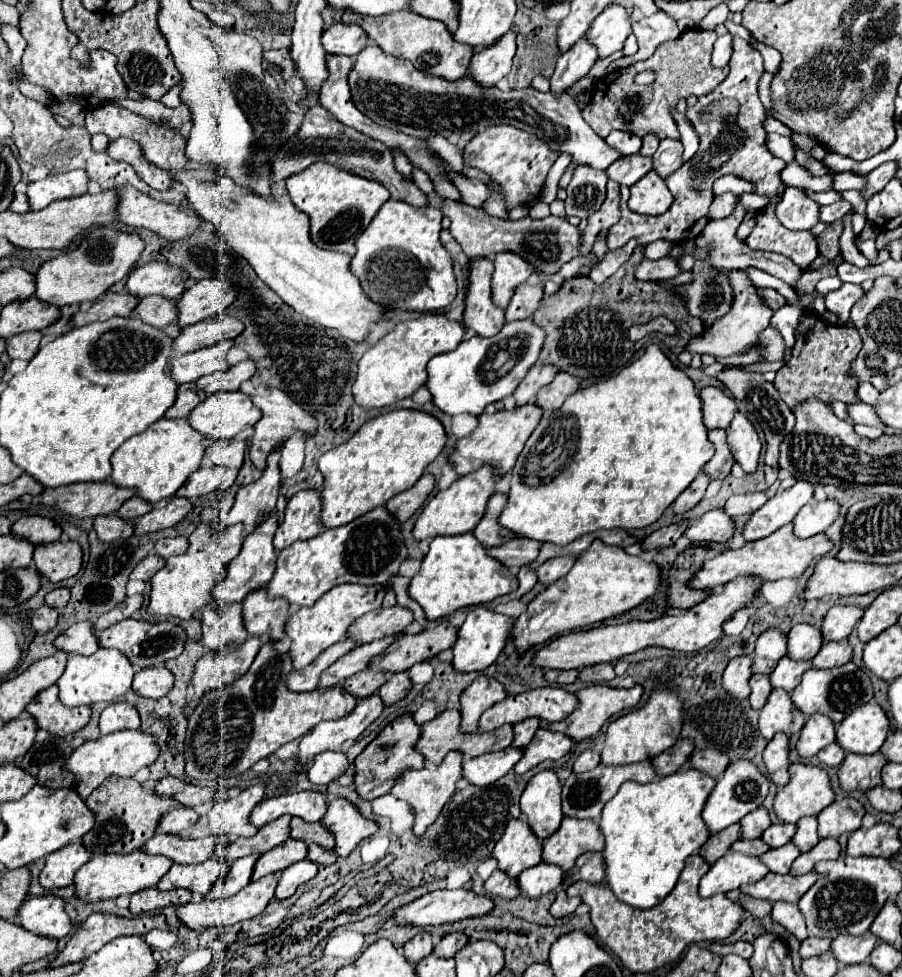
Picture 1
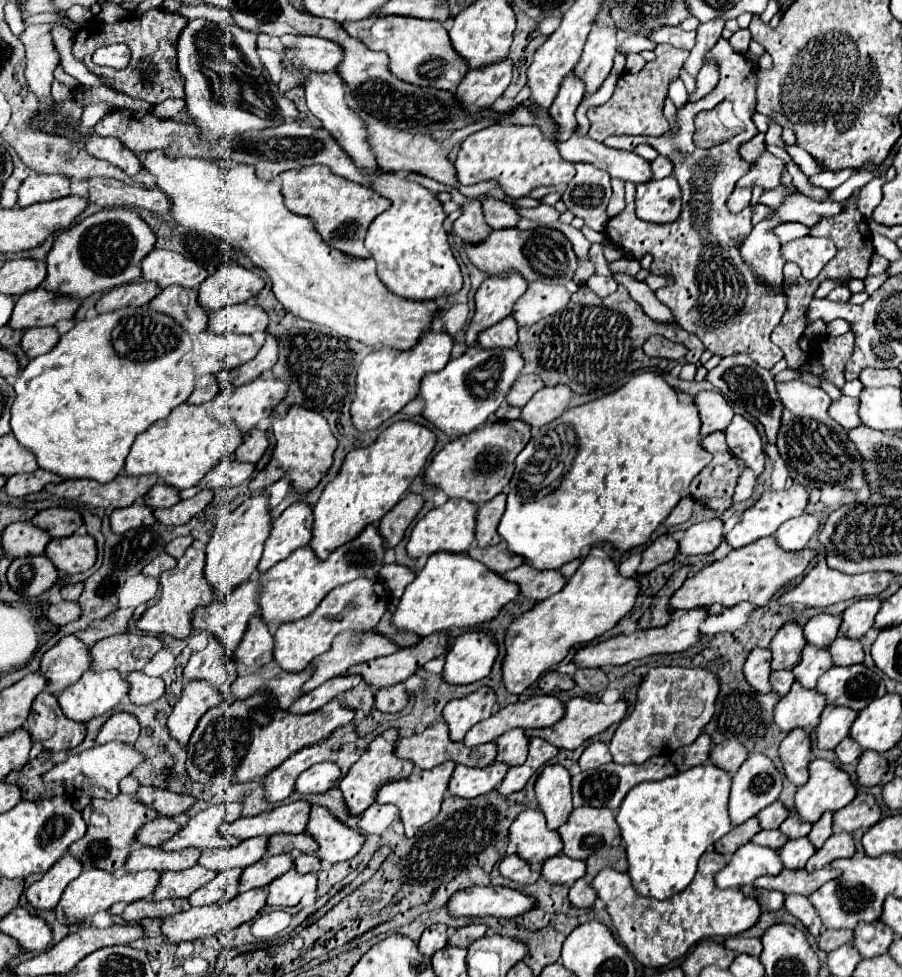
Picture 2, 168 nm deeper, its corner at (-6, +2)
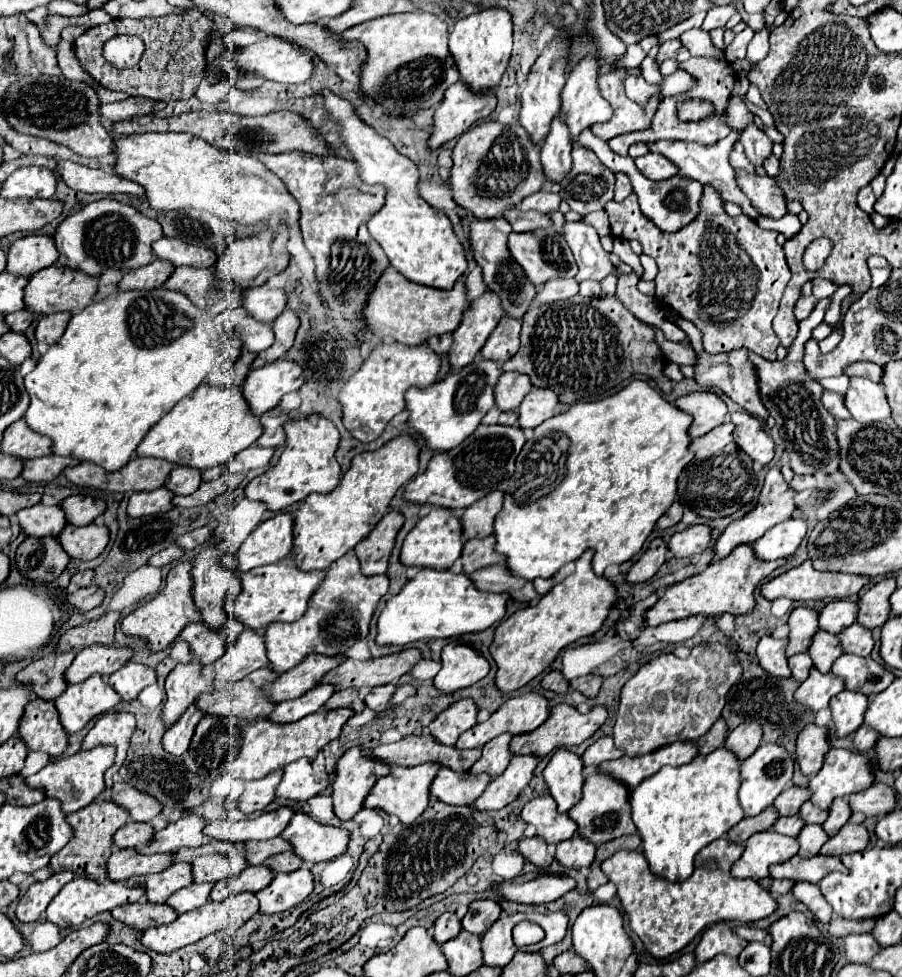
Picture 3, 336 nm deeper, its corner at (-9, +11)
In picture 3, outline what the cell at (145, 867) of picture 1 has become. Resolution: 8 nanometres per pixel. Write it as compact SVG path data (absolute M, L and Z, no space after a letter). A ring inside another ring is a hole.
M76 876L72 882L68 882L58 894L56 898L50 902L50 906L46 908L46 920L52 924L58 924L60 928L70 924L70 926L80 926L84 920L112 910L120 904L128 904L128 902L140 902L144 898L144 888L140 886L126 886L124 882L114 882L114 880L106 880L106 882L96 882L90 876Z

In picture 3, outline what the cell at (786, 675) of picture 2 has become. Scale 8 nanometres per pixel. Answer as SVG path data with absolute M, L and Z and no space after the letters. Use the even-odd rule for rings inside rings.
M796 654L788 658L788 666L792 670L792 678L796 682L804 682L808 678L808 670L812 668L812 660L808 654Z

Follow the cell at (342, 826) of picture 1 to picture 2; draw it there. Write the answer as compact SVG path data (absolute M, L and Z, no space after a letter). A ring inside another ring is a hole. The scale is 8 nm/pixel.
M313 807L309 813L307 829L319 845L317 857L323 863L341 863L355 857L363 845L363 835L345 827L325 807Z

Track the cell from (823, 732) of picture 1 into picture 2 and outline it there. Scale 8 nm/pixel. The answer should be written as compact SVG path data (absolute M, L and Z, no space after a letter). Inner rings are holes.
M827 705L821 723L815 729L817 735L817 745L821 749L835 749L841 739L849 735L849 729L857 717L857 711L849 707L837 707L837 705Z

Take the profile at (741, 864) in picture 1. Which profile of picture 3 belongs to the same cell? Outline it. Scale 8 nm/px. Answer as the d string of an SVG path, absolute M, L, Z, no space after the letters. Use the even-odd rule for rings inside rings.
M772 830L756 832L746 840L744 854L732 864L734 878L764 878L768 876L768 866L790 860L798 852L796 838L782 836Z

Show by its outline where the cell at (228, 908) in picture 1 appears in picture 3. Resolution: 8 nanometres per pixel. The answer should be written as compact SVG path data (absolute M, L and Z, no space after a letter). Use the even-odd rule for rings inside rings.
M240 892L236 896L230 896L222 902L208 902L204 904L202 908L196 908L192 912L184 912L180 914L174 922L170 924L162 924L158 928L150 928L148 932L142 934L140 942L144 944L144 948L148 950L156 950L160 954L166 954L166 952L172 952L172 950L178 950L182 946L188 946L192 942L198 942L200 938L212 934L212 932L218 932L218 930L226 930L226 928L232 928L232 930L238 930L252 914L256 914L260 908L260 902L256 898L254 892Z

